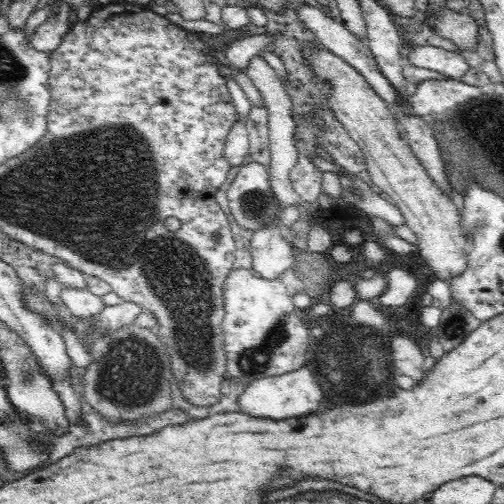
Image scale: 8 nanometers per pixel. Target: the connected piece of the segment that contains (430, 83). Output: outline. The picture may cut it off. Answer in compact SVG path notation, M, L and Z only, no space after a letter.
M426 80L416 86L416 91L411 94L411 112L420 116L426 114L444 114L448 110L457 108L459 102L466 102L472 98L478 98L480 94L487 91L480 86L470 86L458 80Z

